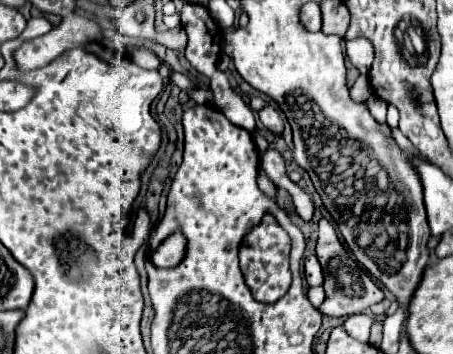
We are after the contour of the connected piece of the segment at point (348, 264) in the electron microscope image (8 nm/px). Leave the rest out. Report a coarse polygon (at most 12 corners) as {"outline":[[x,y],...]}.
{"outline":[[318,222],[326,316],[352,316],[384,300],[336,236]]}

